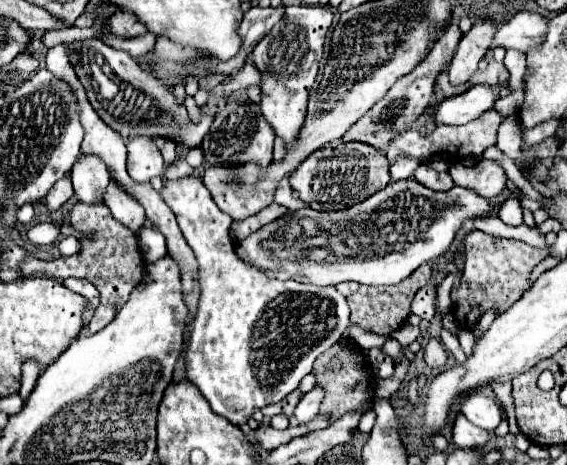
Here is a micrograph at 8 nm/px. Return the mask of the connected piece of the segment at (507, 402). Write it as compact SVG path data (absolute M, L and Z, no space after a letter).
M496 384L496 386L494 386L494 394L496 394L498 402L504 406L504 411L508 417L510 433L517 435L520 430L515 416L514 398L512 398L512 386L510 386L510 384Z

